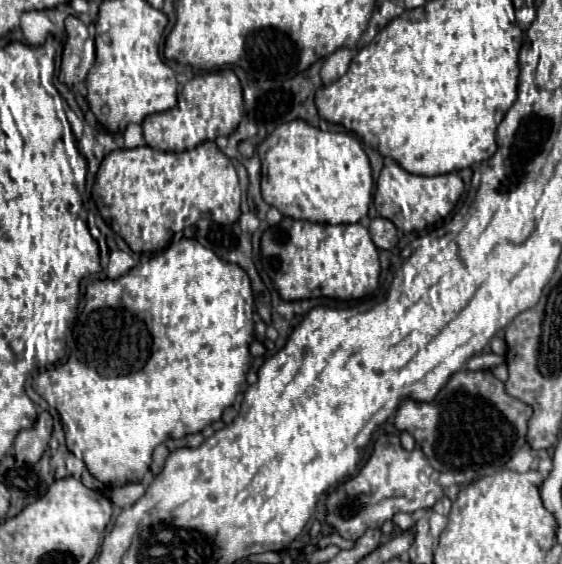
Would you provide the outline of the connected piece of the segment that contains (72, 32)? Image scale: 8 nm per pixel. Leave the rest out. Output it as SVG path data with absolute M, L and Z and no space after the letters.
M67 16L67 44L63 50L63 62L59 80L69 88L83 82L95 62L95 40L89 35L88 27L77 16Z

